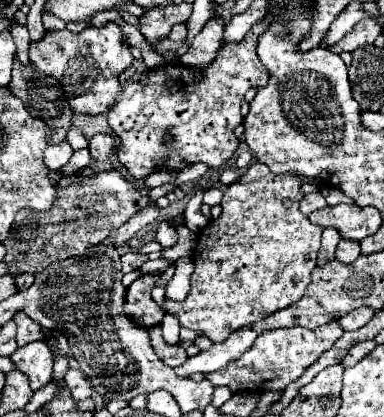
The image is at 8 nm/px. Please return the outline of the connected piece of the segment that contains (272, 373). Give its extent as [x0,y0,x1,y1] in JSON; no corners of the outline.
[206,320,344,392]

